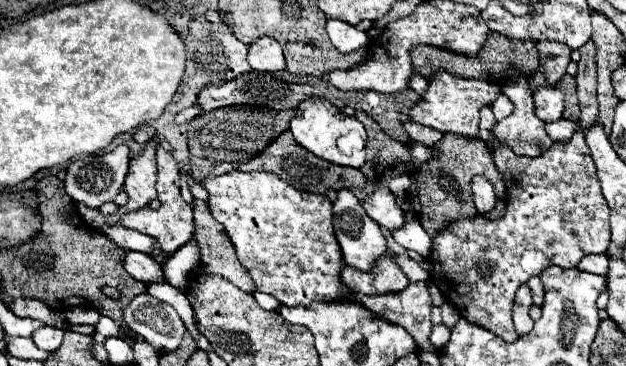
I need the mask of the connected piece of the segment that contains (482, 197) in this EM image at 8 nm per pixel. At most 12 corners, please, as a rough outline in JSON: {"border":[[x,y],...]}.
{"border":[[482,176],[472,178],[474,204],[480,214],[494,208],[492,184]]}

